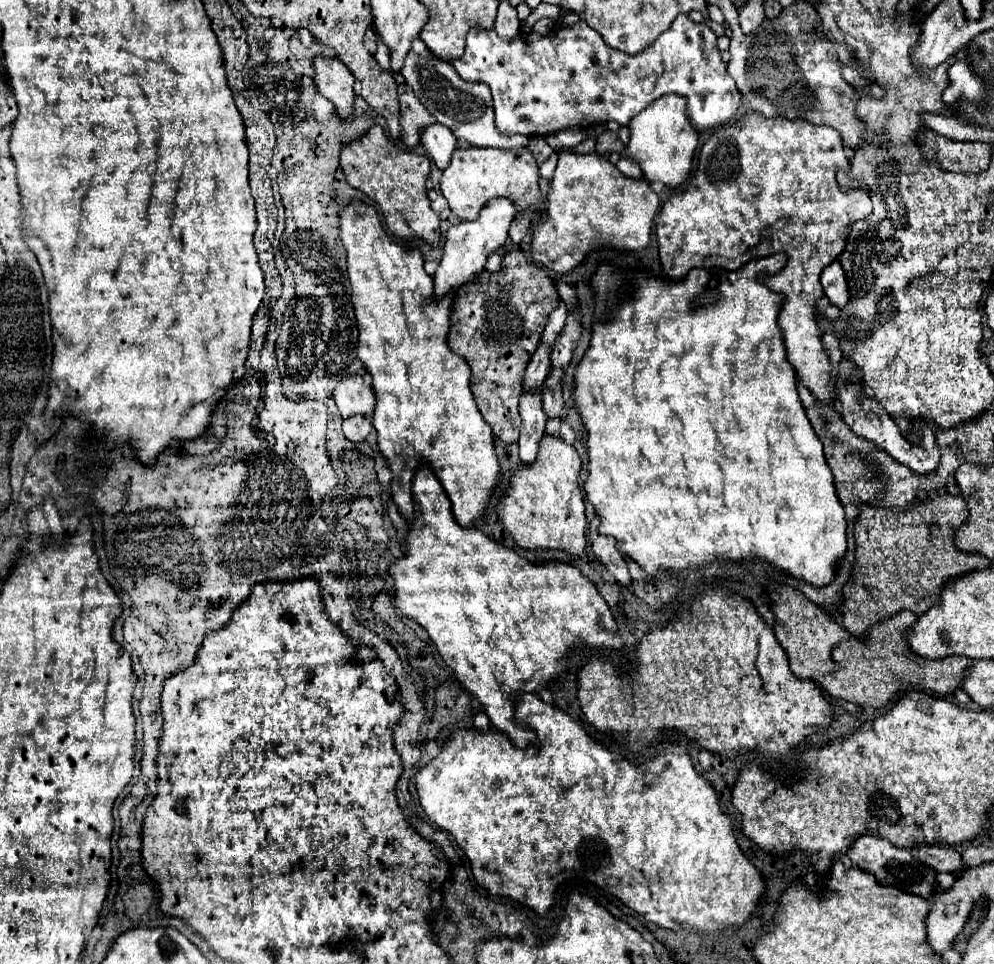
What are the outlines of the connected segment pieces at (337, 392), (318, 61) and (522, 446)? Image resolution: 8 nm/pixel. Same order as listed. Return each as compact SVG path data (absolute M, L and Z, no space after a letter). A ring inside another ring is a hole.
M351 374L343 378L333 390L333 400L337 402L337 408L343 418L349 418L353 414L365 416L375 408L373 388L365 384L361 374Z
M315 56L313 58L313 70L315 70L315 86L317 90L333 100L335 110L341 118L349 118L353 112L353 74L339 62L339 58L327 58L327 56Z
M521 394L519 398L519 414L521 414L521 436L519 436L519 458L523 464L529 464L537 458L539 440L545 434L545 420L541 406L541 394Z

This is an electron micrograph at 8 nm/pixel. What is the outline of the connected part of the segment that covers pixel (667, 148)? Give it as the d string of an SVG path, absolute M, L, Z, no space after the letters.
M667 94L663 98L657 98L647 110L639 112L631 120L631 140L623 150L623 156L633 158L641 164L643 174L647 180L659 180L665 186L677 188L685 182L689 170L693 152L697 148L697 130L691 126L687 114L685 114L687 100L675 94Z

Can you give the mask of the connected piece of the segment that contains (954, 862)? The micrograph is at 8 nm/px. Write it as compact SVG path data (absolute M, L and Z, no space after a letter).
M923 844L923 846L911 848L911 850L919 854L921 862L927 862L927 866L931 866L937 872L959 872L963 868L961 854L955 852L953 848Z

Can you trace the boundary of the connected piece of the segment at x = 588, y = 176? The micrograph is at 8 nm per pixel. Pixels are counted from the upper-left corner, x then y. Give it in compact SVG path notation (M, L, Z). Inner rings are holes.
M559 152L557 170L551 178L549 194L545 210L533 224L533 240L531 240L531 258L545 268L567 274L583 258L601 247L614 248L620 252L635 252L649 244L653 218L659 210L659 196L651 190L647 180L629 178L617 170L607 158L599 154L575 154L575 152Z

